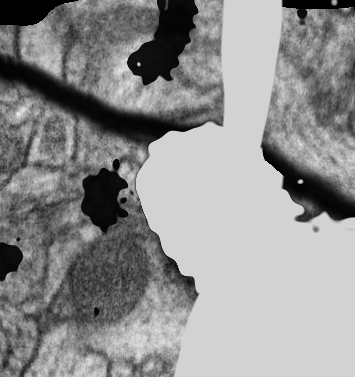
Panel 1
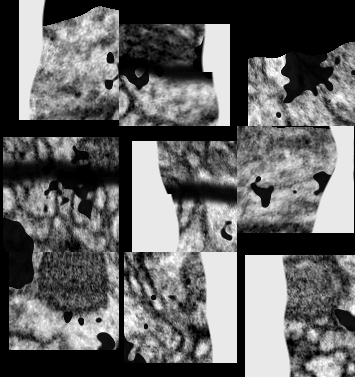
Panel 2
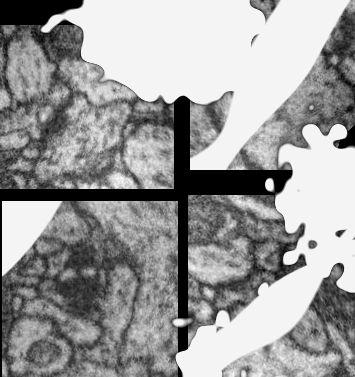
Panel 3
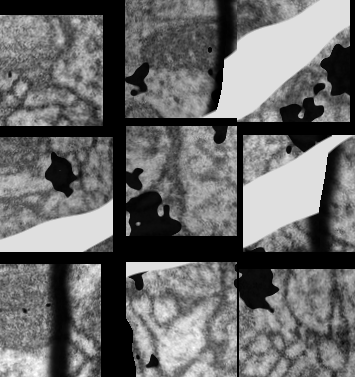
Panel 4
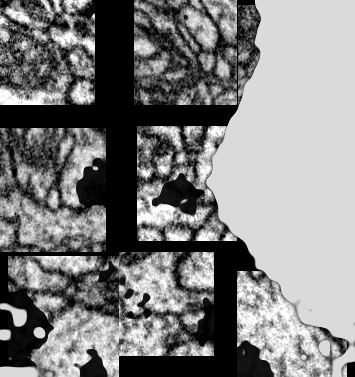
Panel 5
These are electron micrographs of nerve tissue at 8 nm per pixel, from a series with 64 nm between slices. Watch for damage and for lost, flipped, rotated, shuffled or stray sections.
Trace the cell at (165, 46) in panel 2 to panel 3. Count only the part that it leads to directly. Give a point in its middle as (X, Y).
(76, 142)

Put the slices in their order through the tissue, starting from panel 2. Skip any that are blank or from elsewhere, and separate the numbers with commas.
2, 4, 1, 5, 3

